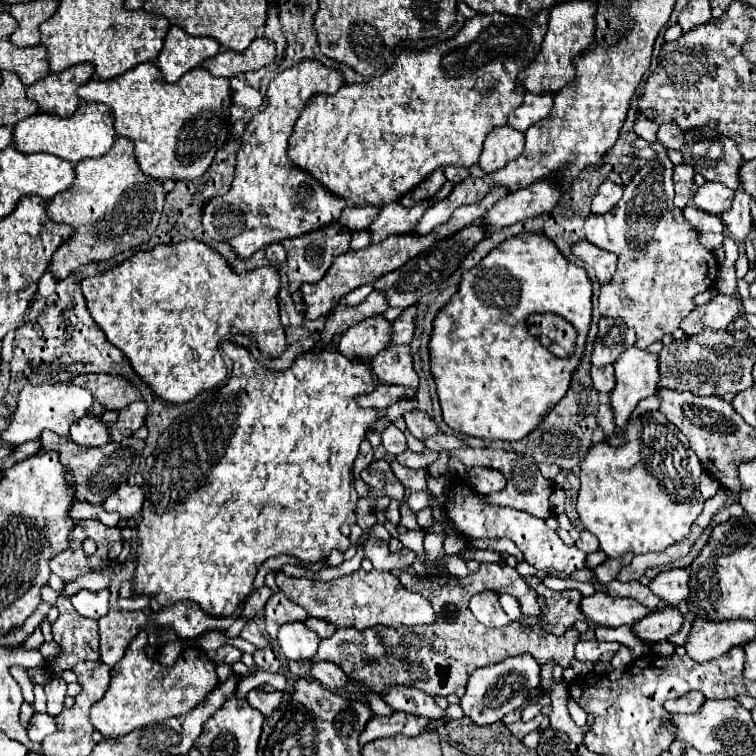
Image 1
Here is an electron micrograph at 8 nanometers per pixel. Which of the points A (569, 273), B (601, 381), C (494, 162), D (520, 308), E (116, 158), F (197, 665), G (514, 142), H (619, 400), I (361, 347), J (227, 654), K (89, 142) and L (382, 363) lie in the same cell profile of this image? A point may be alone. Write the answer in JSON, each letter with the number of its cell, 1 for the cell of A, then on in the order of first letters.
{"A":1,"B":2,"C":3,"D":1,"E":4,"F":5,"G":3,"H":6,"I":7,"J":8,"K":9,"L":10}

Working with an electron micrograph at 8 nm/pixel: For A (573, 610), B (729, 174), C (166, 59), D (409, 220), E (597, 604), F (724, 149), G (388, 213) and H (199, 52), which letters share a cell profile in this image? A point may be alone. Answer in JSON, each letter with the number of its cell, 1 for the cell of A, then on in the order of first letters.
{"A":1,"B":2,"C":3,"D":4,"E":5,"F":2,"G":4,"H":3}

